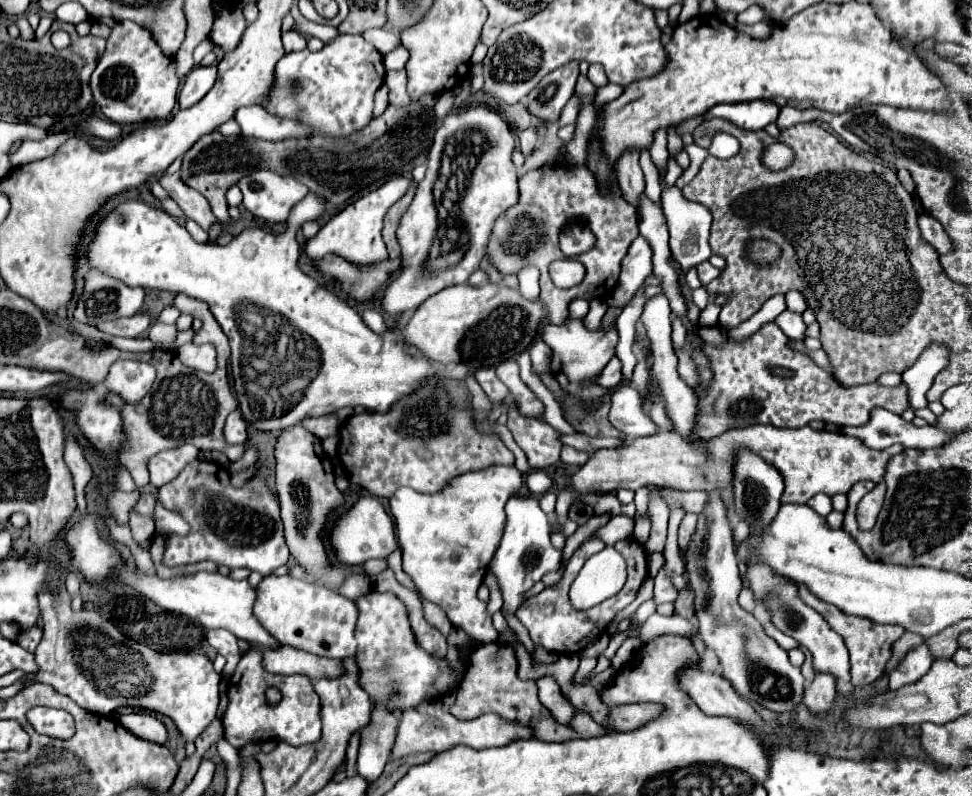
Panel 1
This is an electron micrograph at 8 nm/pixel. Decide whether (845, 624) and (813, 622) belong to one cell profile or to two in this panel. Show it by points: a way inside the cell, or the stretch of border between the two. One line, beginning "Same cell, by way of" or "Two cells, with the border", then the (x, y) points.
Two cells, with the border (805, 605), (820, 613), (824, 620), (827, 621), (828, 626), (831, 626), (831, 629), (844, 639), (845, 644)

